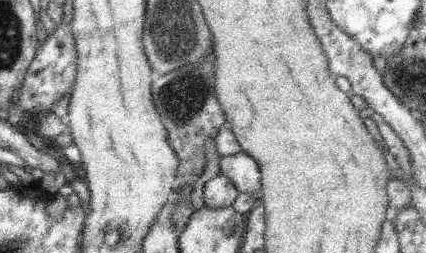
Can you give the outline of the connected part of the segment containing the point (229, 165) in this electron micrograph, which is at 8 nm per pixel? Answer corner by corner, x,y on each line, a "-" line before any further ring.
241,150
218,161
219,173
226,176
239,193
259,192
260,172
256,160

